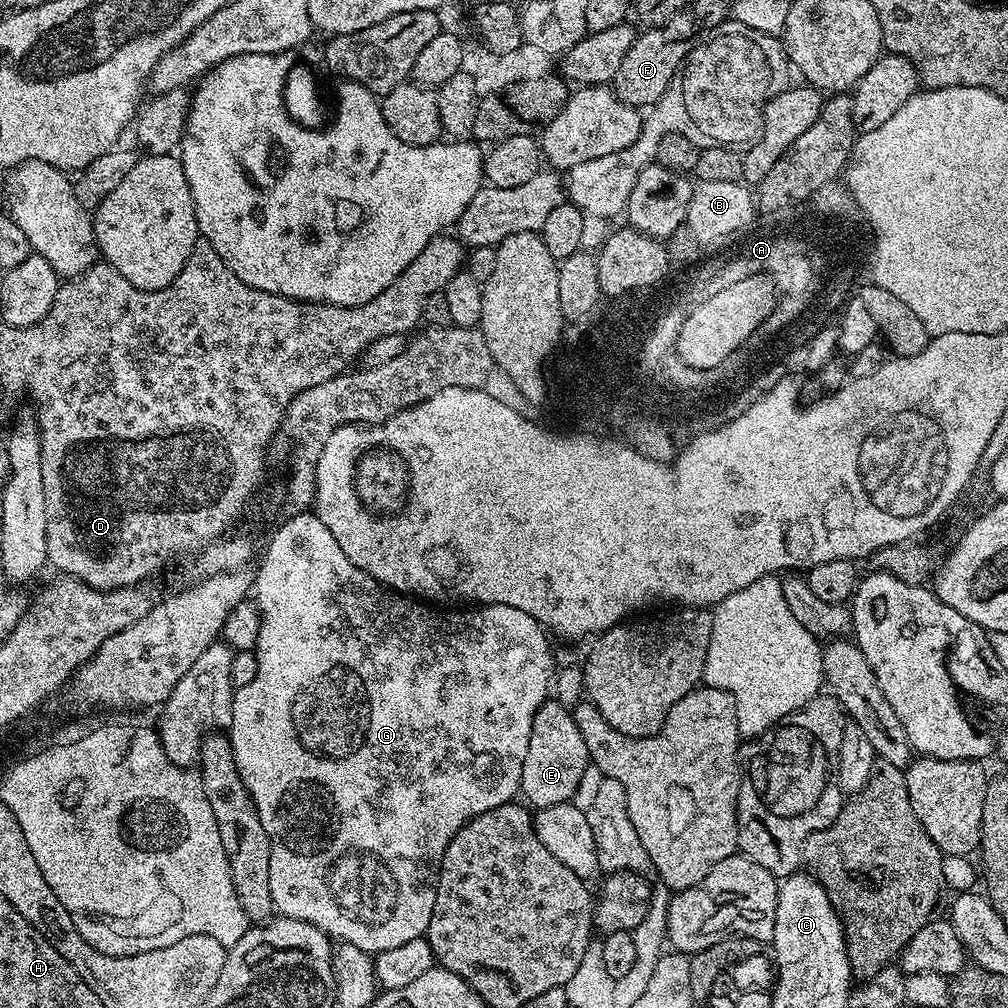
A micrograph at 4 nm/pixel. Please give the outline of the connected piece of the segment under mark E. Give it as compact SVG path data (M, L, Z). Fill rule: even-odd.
M555 700L545 701L543 706L536 711L534 726L531 727L530 745L522 768L521 795L525 795L529 800L527 800L527 803L529 805L534 804L533 807L537 809L567 803L575 797L573 794L577 790L586 768L589 768L589 766L590 761L585 739L582 738L581 731L578 730L571 713Z

